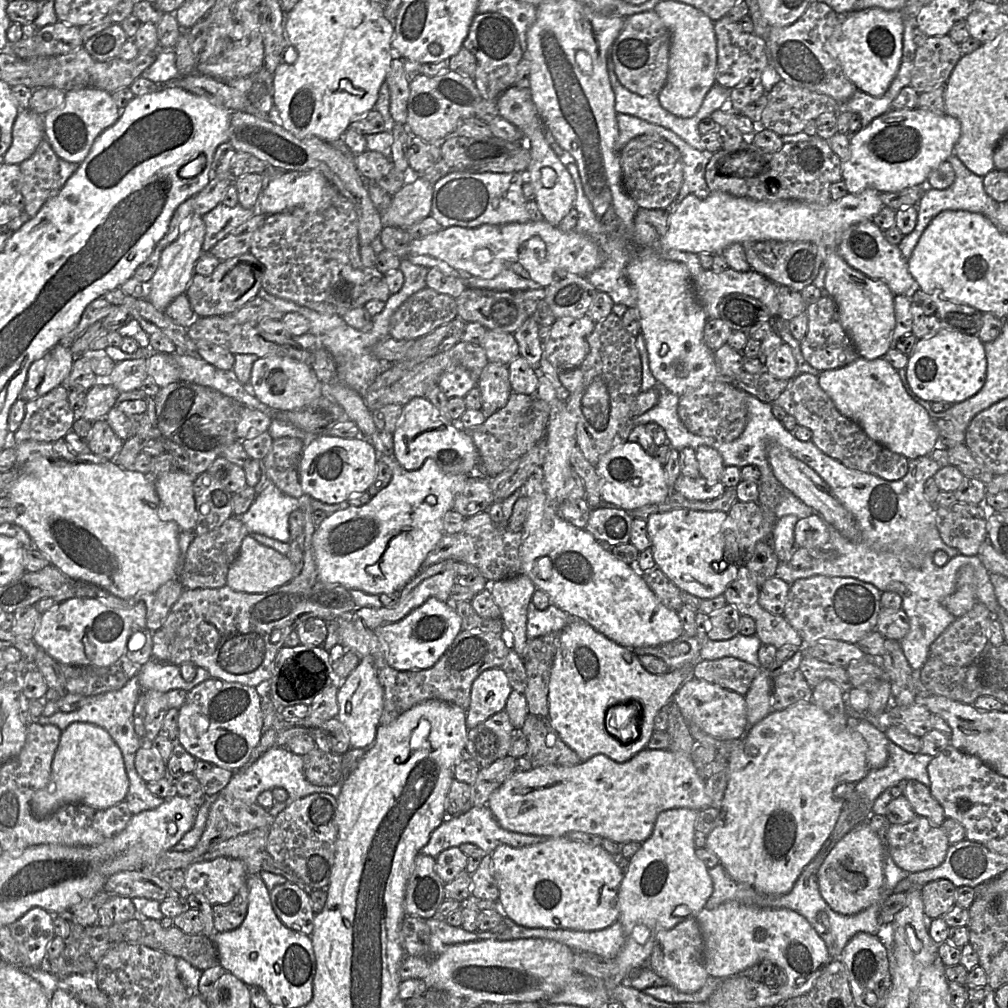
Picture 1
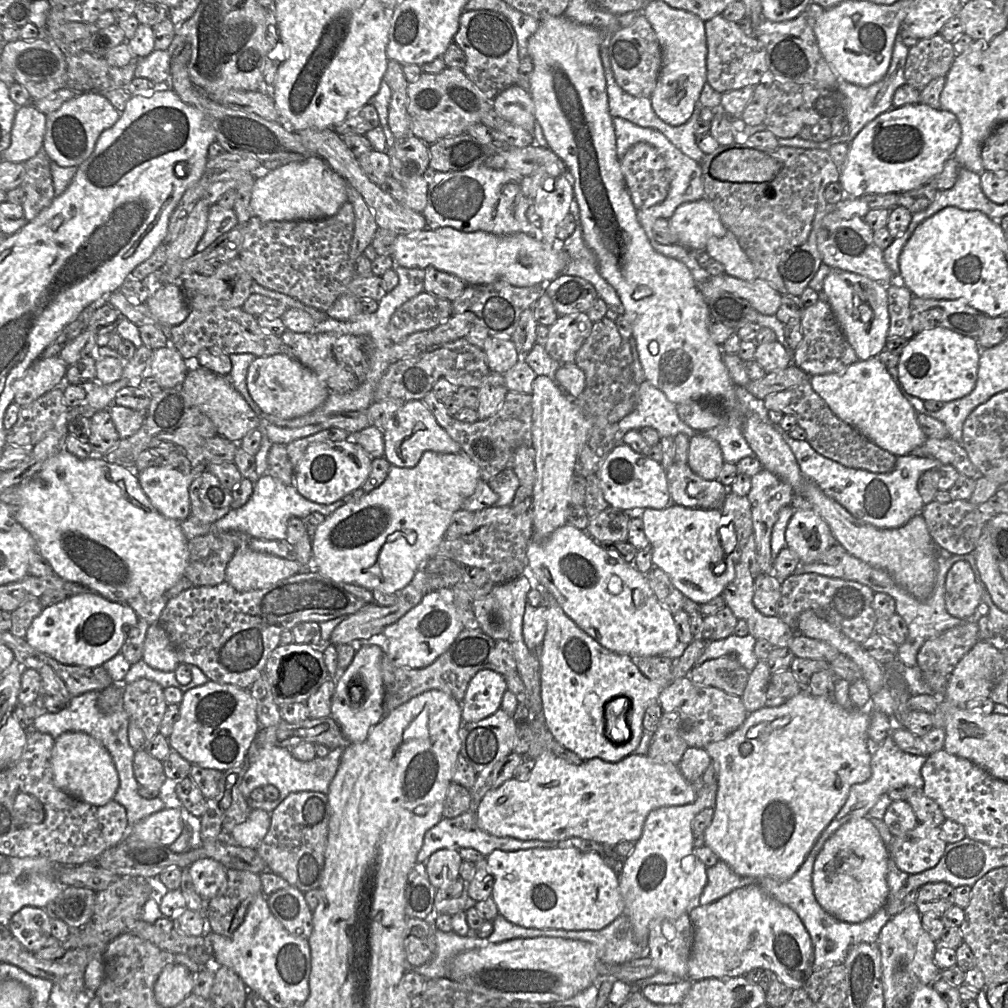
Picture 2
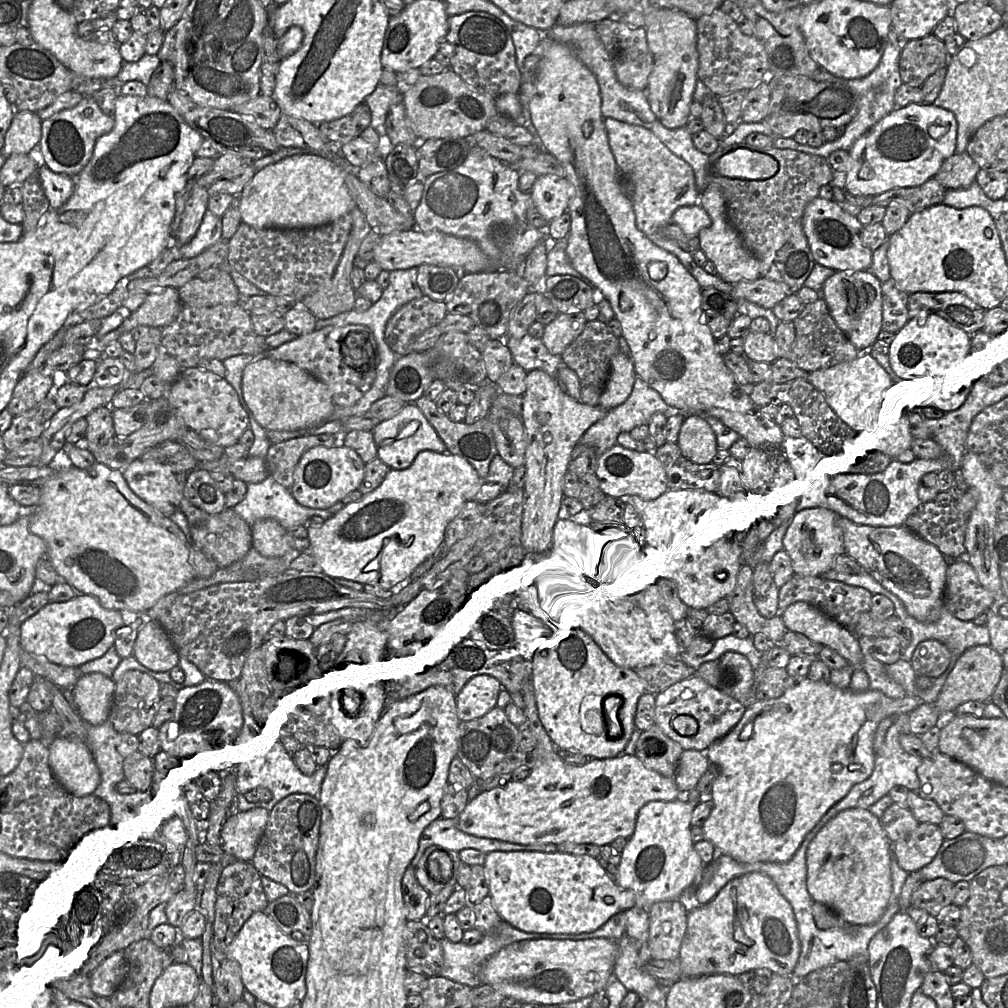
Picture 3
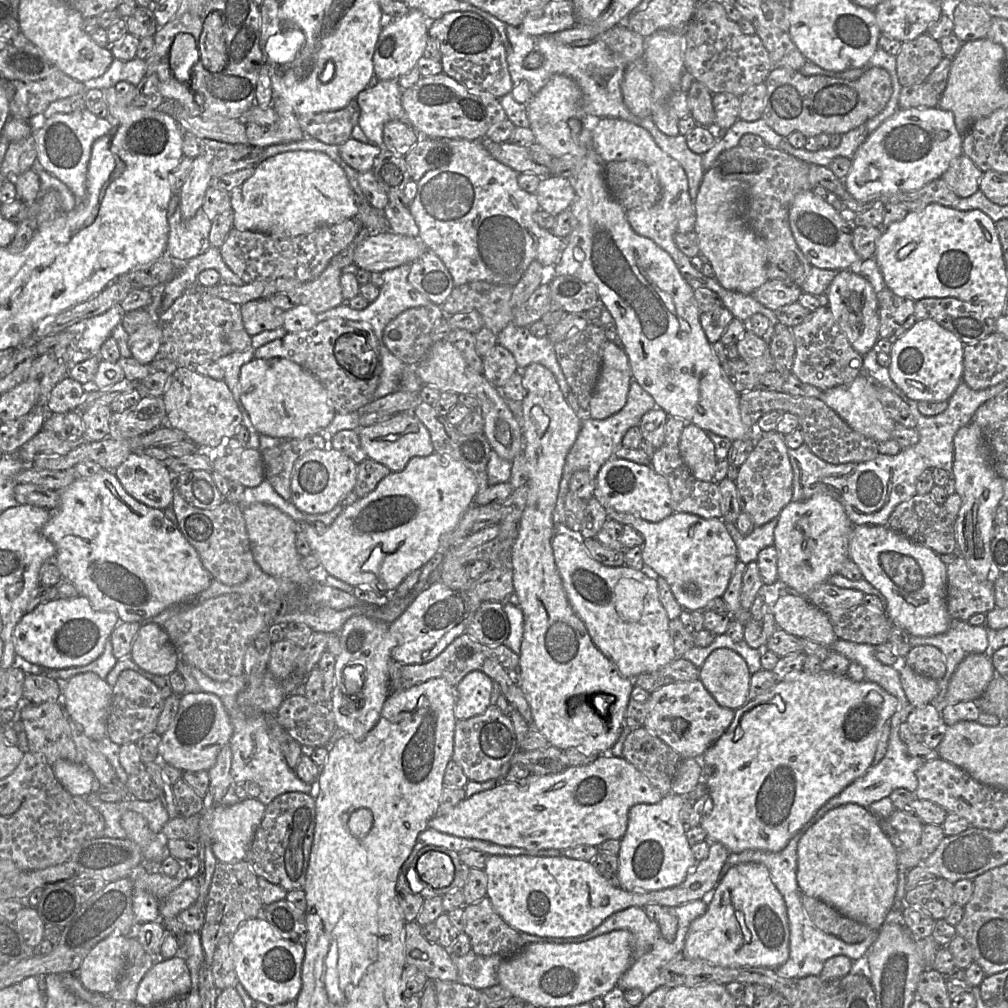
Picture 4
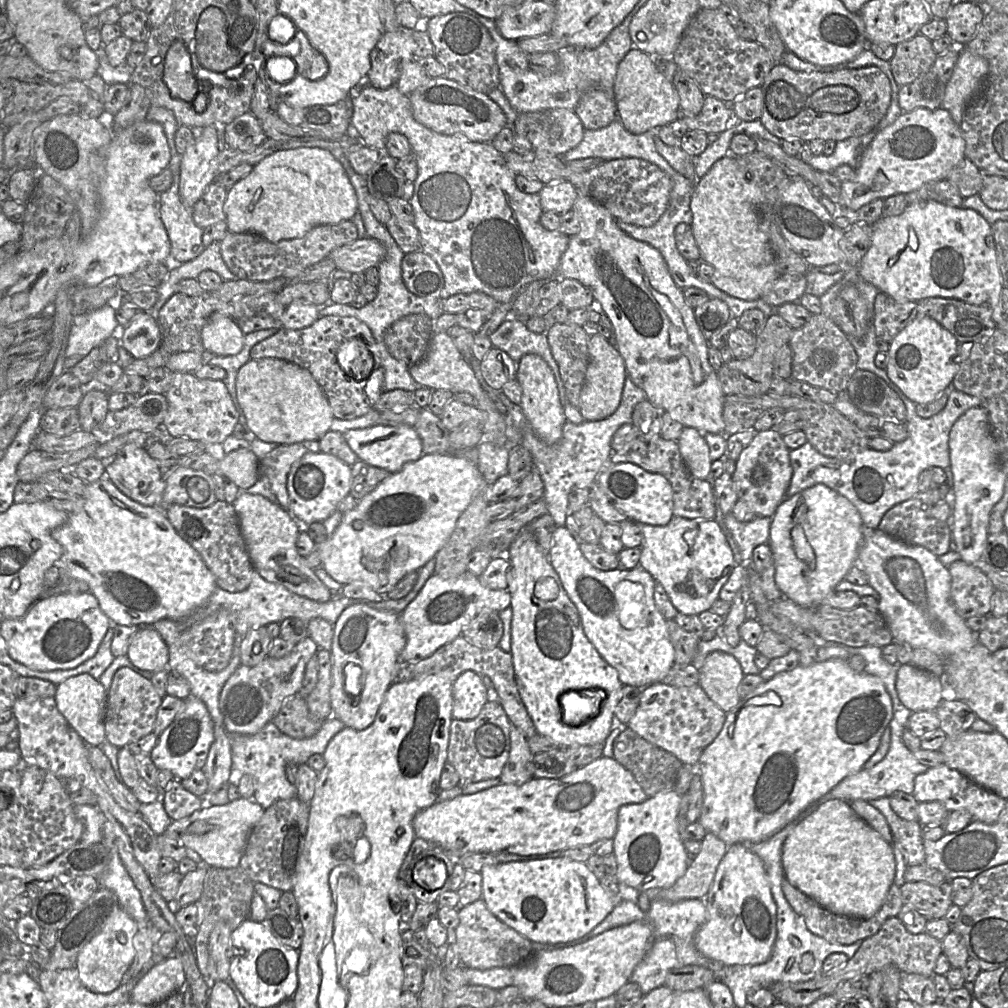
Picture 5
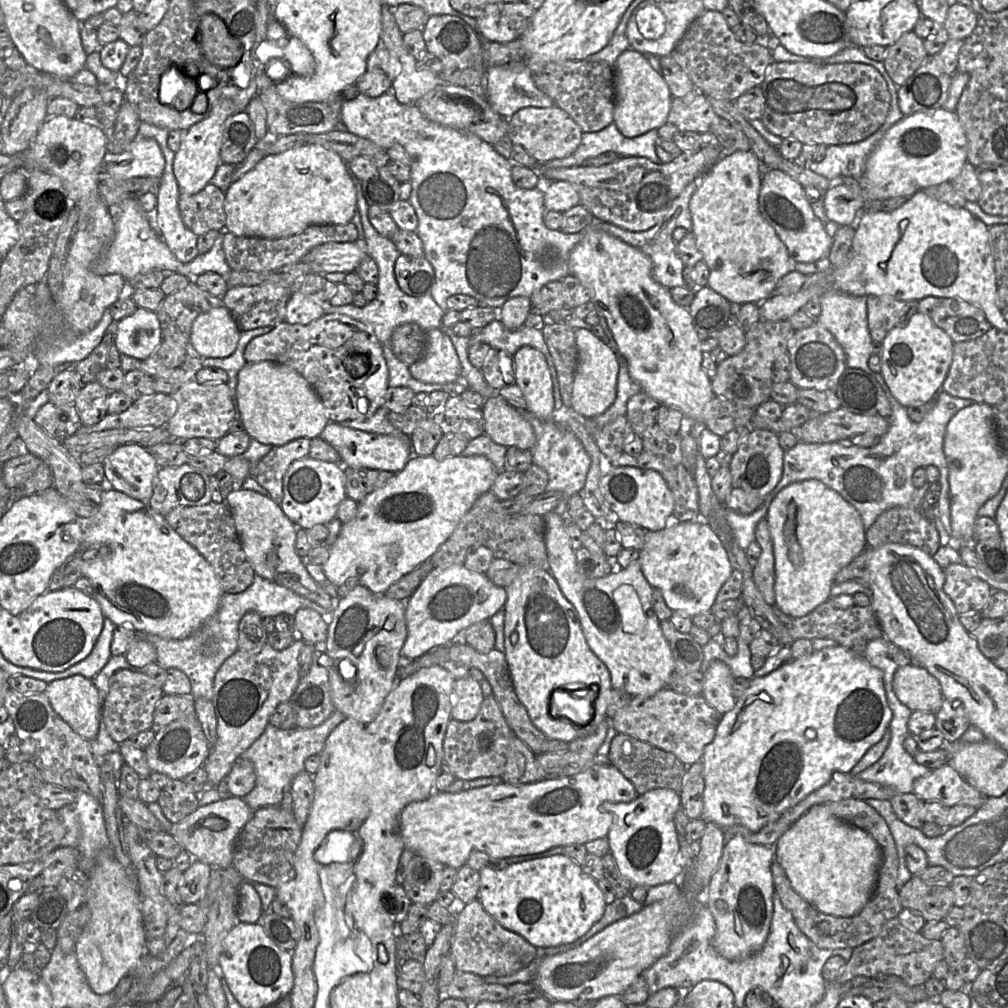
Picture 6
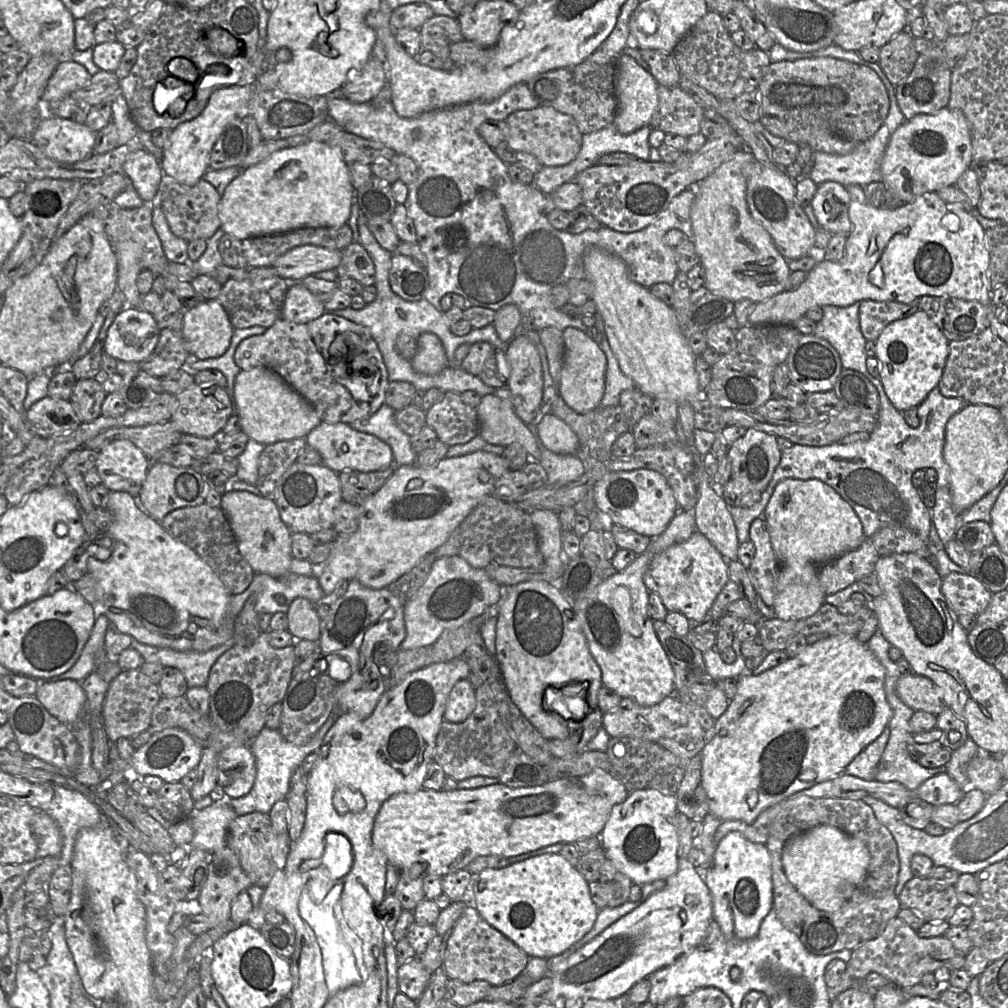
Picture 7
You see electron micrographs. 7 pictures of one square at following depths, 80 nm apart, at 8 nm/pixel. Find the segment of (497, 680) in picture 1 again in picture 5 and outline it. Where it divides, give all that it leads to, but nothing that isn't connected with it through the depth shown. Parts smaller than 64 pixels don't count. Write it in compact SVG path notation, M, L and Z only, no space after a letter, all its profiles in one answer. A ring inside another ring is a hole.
M474 671L463 672L453 683L453 699L453 719L475 719L488 702L481 675Z

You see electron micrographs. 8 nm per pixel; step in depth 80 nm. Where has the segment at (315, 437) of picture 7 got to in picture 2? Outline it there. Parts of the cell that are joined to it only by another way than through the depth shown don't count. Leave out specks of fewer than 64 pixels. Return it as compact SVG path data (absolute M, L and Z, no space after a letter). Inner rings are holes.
M422 400L405 402L397 415L389 422L388 428L382 431L385 443L384 458L391 465L401 468L415 467L426 451L439 453L461 452L460 445L439 425Z

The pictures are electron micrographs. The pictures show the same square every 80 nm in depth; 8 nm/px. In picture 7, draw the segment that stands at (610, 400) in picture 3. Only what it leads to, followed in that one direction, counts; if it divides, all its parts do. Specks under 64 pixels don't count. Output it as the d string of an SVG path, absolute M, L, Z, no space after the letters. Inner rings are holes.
M568 327L563 330L564 360L560 373L558 394L565 404L577 413L587 413L597 409L605 390L607 357L600 345L585 332Z

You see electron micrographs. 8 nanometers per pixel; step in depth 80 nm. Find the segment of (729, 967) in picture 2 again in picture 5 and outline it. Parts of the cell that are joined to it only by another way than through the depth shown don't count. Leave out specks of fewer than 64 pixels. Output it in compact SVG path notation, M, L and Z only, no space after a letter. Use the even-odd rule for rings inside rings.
M744 843L728 845L707 897L707 919L695 934L696 949L710 961L724 965L766 962L777 937L777 908L762 859Z

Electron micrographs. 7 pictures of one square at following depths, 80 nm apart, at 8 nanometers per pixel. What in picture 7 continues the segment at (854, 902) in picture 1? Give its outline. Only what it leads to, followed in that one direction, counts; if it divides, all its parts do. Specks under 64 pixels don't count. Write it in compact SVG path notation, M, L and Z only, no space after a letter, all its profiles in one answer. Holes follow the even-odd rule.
M820 825L795 835L784 845L782 866L788 881L816 909L839 910L864 881L871 856L866 844L838 828Z

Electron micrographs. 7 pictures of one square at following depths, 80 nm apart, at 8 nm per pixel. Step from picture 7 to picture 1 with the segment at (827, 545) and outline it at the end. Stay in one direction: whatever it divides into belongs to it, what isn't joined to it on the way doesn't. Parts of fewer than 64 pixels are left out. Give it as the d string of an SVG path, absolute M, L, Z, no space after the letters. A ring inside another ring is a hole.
M818 514L801 518L794 527L796 548L817 548L830 543L831 528Z

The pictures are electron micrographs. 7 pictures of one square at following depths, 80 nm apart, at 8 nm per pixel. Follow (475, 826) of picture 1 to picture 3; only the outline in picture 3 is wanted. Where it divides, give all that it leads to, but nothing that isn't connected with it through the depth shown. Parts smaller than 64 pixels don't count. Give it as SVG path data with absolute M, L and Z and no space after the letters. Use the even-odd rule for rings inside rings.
M440 817L430 823L422 832L419 840L419 846L416 855L412 859L410 865L416 867L419 860L423 856L425 850L430 846L440 846L442 849L449 849L460 852L466 848L473 848L484 853L493 851L535 851L535 852L561 852L557 847L559 844L516 844L491 838L477 837L467 834L457 828L457 818Z

